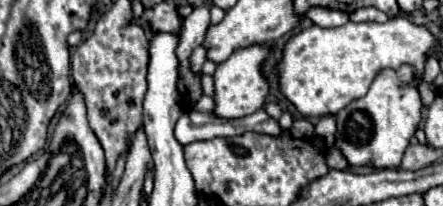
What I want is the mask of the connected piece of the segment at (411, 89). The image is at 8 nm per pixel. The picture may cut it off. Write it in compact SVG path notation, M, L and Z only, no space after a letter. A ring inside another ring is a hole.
M402 66L400 70L382 70L374 78L366 96L350 102L338 112L336 146L346 156L350 166L396 168L402 162L422 112L422 100L412 82L414 74L410 66Z

